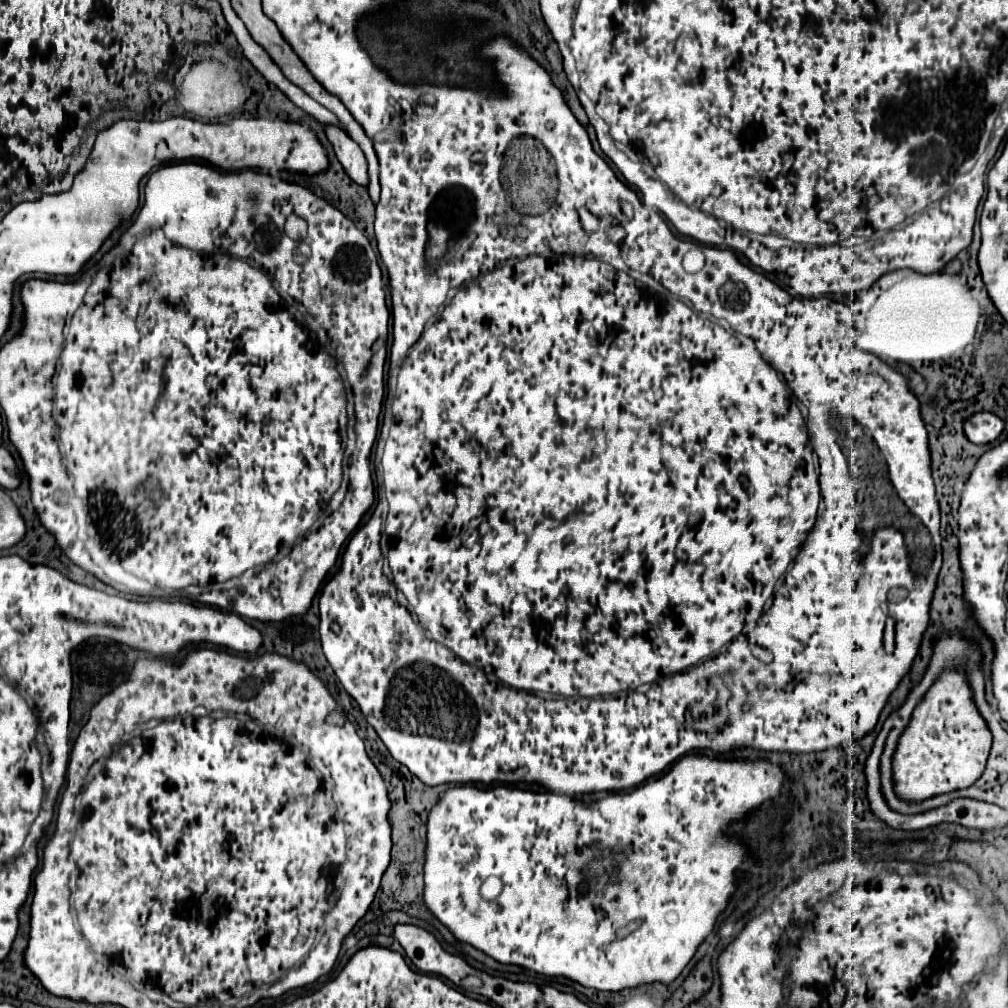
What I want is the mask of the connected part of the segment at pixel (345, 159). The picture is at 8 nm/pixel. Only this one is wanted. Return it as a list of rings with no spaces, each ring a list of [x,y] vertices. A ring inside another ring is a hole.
[[[326,125],[326,135],[334,145],[334,153],[342,163],[344,171],[348,173],[348,177],[354,183],[368,187],[368,163],[362,149],[342,129],[332,129],[330,125]]]

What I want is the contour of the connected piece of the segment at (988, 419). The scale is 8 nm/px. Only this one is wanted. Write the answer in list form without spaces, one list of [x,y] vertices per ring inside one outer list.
[[[976,413],[964,423],[966,437],[976,445],[988,445],[1000,437],[1004,431],[1004,421],[994,413]]]

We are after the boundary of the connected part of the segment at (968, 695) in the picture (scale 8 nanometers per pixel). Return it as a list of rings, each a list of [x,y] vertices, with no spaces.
[[[946,667],[916,705],[892,755],[894,793],[906,803],[968,789],[982,777],[992,747],[992,733],[980,715],[966,673]]]

